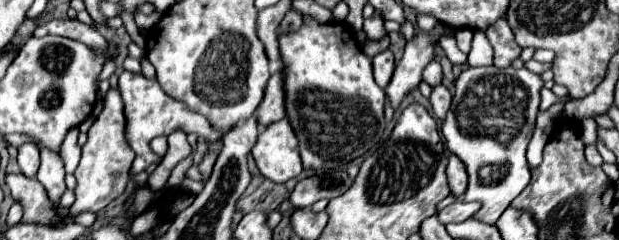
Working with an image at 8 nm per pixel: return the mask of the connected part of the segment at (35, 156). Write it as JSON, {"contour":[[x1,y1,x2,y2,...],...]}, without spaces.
{"contour":[[27,143,27,145,19,147,17,163,19,163,23,175,35,177,37,169,39,169,39,149,37,149,37,145,35,143]]}

